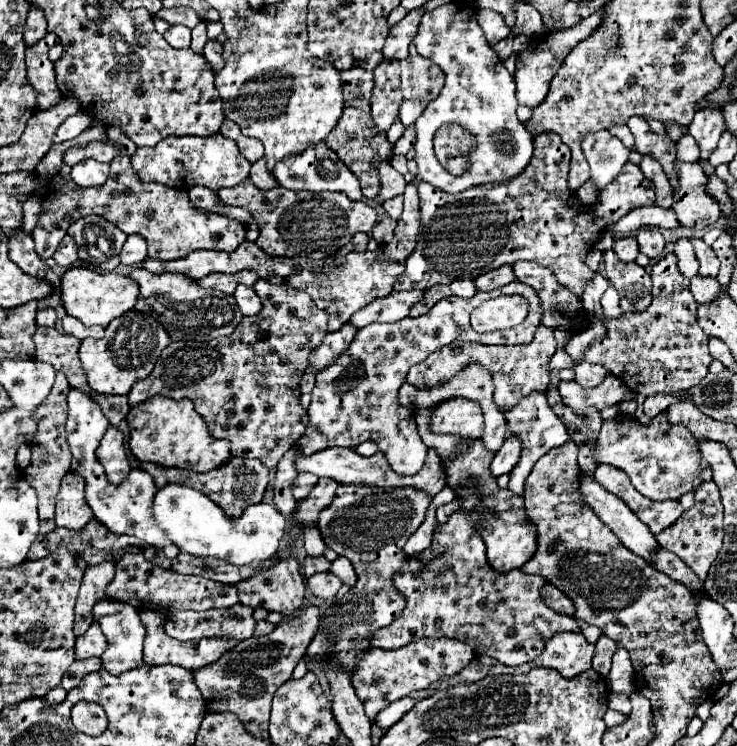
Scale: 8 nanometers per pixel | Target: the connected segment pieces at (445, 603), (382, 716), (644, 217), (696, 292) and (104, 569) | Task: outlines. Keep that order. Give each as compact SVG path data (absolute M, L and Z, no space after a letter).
M477 509L455 511L445 525L437 525L431 549L413 555L393 577L395 587L407 597L407 607L389 627L373 633L373 647L397 649L419 637L451 637L477 647L479 653L487 653L503 665L523 665L537 659L545 641L555 633L581 631L573 617L555 613L543 603L543 577L521 573L521 569L497 573L489 567L477 527L483 515Z
M407 697L397 699L397 701L393 701L387 709L383 709L383 711L377 715L377 725L383 727L383 729L389 729L389 727L391 727L393 723L397 723L405 713L407 713Z
M649 205L649 207L639 207L629 211L625 217L621 217L617 223L609 225L607 231L615 233L615 235L627 235L631 231L637 231L641 227L663 227L663 229L671 229L677 227L677 217L673 213L673 209L663 209L657 205Z
M695 275L695 277L691 279L691 293L693 293L693 297L695 297L697 303L713 301L719 291L721 291L721 285L719 285L719 281L713 279L713 277Z
M99 563L99 565L89 565L85 569L85 577L79 589L77 605L75 605L75 627L89 627L93 617L91 609L99 599L105 599L105 585L113 579L115 575L115 565L113 563Z

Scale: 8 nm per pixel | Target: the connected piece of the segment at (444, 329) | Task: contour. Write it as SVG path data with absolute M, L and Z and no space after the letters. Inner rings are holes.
M511 281L509 285L491 291L477 293L469 299L463 297L445 297L437 305L431 307L429 313L411 319L405 317L397 323L373 323L365 329L359 329L349 349L343 351L333 365L317 373L317 385L311 393L309 405L309 425L301 439L295 443L303 453L315 453L325 447L351 447L355 449L359 443L373 439L379 443L379 451L385 453L389 465L399 475L413 475L423 467L427 457L427 445L417 435L415 413L397 403L397 391L405 383L407 371L425 361L435 349L441 349L457 339L467 339L475 343L497 343L497 345L521 345L533 339L537 325L541 323L541 307L535 291L519 281ZM499 295L523 295L529 301L527 319L511 329L495 331L489 335L475 333L469 323L471 311L487 299Z

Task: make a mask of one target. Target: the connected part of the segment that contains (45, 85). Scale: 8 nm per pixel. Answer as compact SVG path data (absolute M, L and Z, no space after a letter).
M47 33L37 45L25 45L27 79L39 93L39 109L49 109L61 101L61 91L55 83L55 67L47 57L49 47L59 43L55 33Z

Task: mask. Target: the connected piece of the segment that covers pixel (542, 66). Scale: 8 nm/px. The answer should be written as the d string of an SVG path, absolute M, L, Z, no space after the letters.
M601 11L589 15L585 21L581 21L579 25L571 27L571 29L561 29L559 33L551 33L549 39L543 37L543 39L535 39L535 41L529 41L529 45L525 47L523 53L517 55L517 69L515 69L515 83L517 83L517 101L519 105L527 105L527 107L537 107L547 91L549 91L549 83L553 79L553 75L557 73L557 69L561 67L563 59L569 55L569 51L585 37L591 35L591 31L597 29L601 21Z

